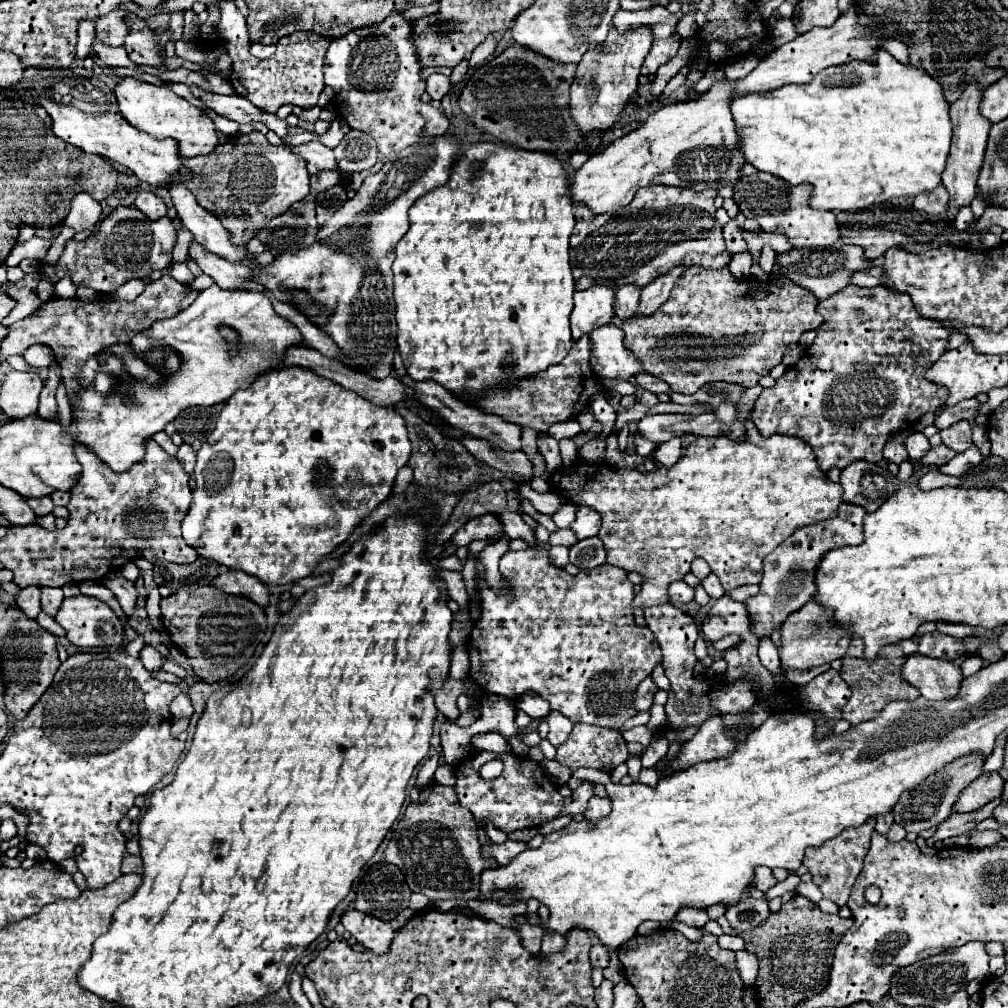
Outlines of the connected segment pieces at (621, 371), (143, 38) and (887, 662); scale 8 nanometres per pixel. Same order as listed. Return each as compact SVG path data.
M617 324L599 326L589 334L591 340L591 368L597 378L631 380L643 366L631 358L623 346L623 330Z
M133 14L123 18L127 24L127 36L125 36L125 50L129 60L133 60L139 66L155 66L161 68L163 66L163 58L159 54L159 44L157 36L145 26L145 22Z
M853 638L847 654L843 656L843 668L841 668L841 678L847 682L847 686L853 692L847 706L843 708L843 718L851 724L867 722L875 718L883 710L883 706L887 706L887 702L919 698L919 690L913 688L909 682L905 682L901 676L905 660L907 654L899 646L885 646L883 654L879 654L875 662L869 662L863 658L863 642L859 638Z

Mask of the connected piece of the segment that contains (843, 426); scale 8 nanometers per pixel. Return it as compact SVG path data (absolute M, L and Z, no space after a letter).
M849 284L839 294L821 300L817 312L823 316L823 324L817 328L815 342L793 368L787 368L787 372L777 378L773 388L761 392L751 412L751 422L765 438L789 434L807 442L825 474L835 466L843 470L857 460L877 464L883 460L883 446L891 434L907 430L907 426L915 424L923 414L945 404L947 390L923 380L923 372L929 368L929 356L941 356L945 352L949 330L945 330L939 320L921 318L911 306L911 298L891 294L891 290L883 290L883 286L859 288Z

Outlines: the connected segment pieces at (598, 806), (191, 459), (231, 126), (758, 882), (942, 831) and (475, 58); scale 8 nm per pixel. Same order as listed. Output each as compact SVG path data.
M593 796L593 798L589 800L587 810L585 810L585 818L587 818L587 820L595 820L595 822L597 822L597 820L605 818L609 812L611 812L611 800L609 800L609 798Z
M181 444L179 446L179 454L177 454L177 460L183 464L185 472L189 474L189 482L191 482L191 488L195 488L195 478L193 478L193 466L195 466L195 452L189 444Z
M205 104L202 105L202 108L206 112L206 114L213 120L217 130L227 135L235 135L238 132L239 124L237 124L237 122L233 122L223 116L219 116Z
M757 866L757 868L755 868L755 880L753 880L753 884L755 884L761 892L767 892L769 888L775 886L775 878L773 878L771 870L767 870L765 866Z
M995 798L993 802L989 802L987 806L975 810L975 812L969 812L969 814L951 814L951 818L943 820L935 832L933 838L927 840L929 842L937 842L937 840L945 840L945 838L951 838L951 836L961 836L965 832L971 832L975 828L977 822L985 820L985 818L991 818L993 816L993 810L1001 804L1001 798Z
M487 38L483 44L479 44L477 48L475 48L475 52L471 54L471 58L469 58L469 66L471 68L477 68L479 64L483 64L483 60L487 60L493 52L495 52L495 48L497 48L497 40L495 38Z

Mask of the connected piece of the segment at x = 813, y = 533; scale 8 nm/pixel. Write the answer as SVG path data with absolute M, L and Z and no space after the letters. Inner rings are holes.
M841 504L839 516L819 522L819 526L807 526L803 530L797 530L787 538L783 544L779 544L763 562L763 580L759 584L759 592L753 598L745 600L745 608L749 614L751 630L753 634L761 638L769 638L773 630L779 630L785 622L785 618L805 606L815 596L815 572L823 556L835 548L843 546L855 546L863 542L863 518L865 510L859 510L859 506Z

